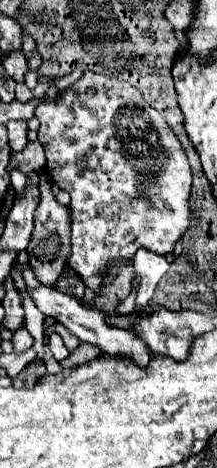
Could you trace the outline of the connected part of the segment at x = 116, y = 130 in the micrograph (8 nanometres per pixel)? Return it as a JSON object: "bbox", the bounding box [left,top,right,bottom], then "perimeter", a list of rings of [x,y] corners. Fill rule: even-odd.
{"bbox":[35,72,191,292],"perimeter":[[[85,72],[75,84],[71,84],[67,88],[67,92],[61,92],[59,94],[59,102],[61,106],[37,106],[35,108],[35,118],[39,118],[41,126],[37,130],[39,134],[39,142],[43,144],[45,148],[45,158],[47,158],[47,174],[51,178],[51,182],[55,182],[61,190],[69,192],[71,196],[71,202],[69,202],[69,218],[71,218],[71,256],[67,260],[67,266],[77,272],[83,280],[83,284],[93,290],[93,292],[99,292],[101,286],[103,286],[103,276],[105,276],[105,268],[111,264],[111,262],[129,262],[133,260],[135,252],[139,248],[145,248],[153,254],[169,254],[173,252],[175,244],[183,238],[183,234],[189,230],[191,226],[191,206],[189,206],[189,198],[191,198],[191,166],[187,162],[187,156],[185,156],[185,150],[181,146],[181,142],[177,140],[177,136],[173,134],[171,126],[165,122],[165,118],[155,110],[151,108],[145,98],[141,96],[141,92],[137,88],[133,88],[131,84],[127,82],[121,82],[113,76],[103,76],[103,74],[95,74],[95,72]]]}

